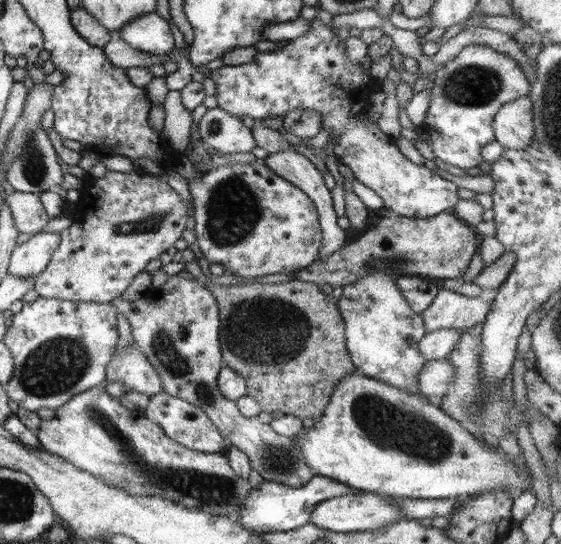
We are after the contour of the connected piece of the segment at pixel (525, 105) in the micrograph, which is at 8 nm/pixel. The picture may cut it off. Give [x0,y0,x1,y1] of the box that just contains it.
[494,96,533,150]

